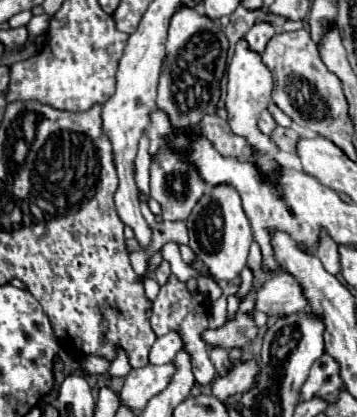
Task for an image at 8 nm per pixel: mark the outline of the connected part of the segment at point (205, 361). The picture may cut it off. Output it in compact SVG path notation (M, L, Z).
M175 275L169 277L167 285L161 287L157 299L153 301L153 313L151 313L151 327L155 331L155 335L165 335L169 331L177 331L183 339L183 349L189 353L191 357L191 365L193 365L193 375L195 375L195 381L199 385L209 385L215 377L215 367L209 359L209 351L205 347L205 341L203 341L203 331L207 329L207 297L199 291L189 291L185 287L183 281L179 281Z

